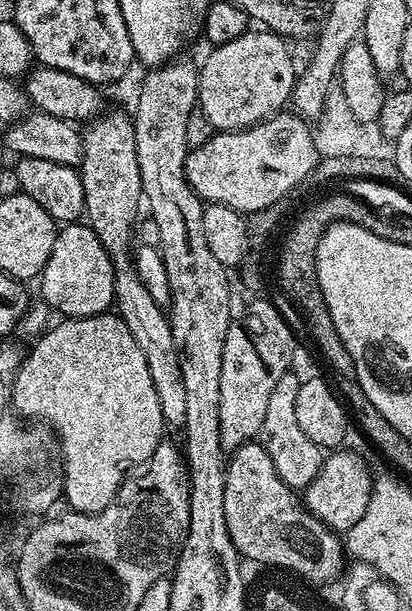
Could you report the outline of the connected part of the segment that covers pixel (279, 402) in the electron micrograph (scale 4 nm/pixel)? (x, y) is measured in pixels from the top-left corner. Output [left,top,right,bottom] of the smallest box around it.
[260,372,324,492]

